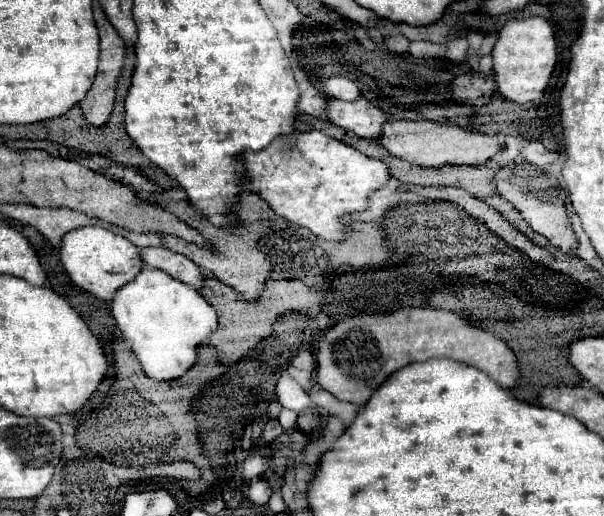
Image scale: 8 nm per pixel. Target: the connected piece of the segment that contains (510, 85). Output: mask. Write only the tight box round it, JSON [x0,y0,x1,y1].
[492,16,558,104]

